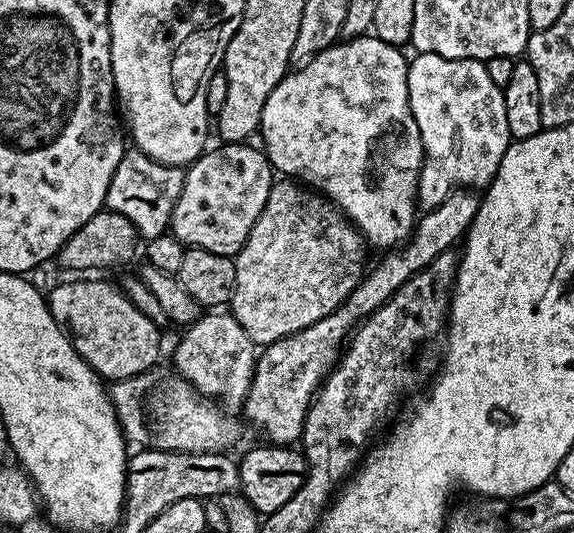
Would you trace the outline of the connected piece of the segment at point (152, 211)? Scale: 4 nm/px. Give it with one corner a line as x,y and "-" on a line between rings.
126,148
123,159
119,159
119,167
115,167
115,175
111,175
111,187
107,187
104,208
131,220
140,238
157,238
168,232
170,217
179,199
179,191
183,191
184,178
184,168
161,165
142,149

